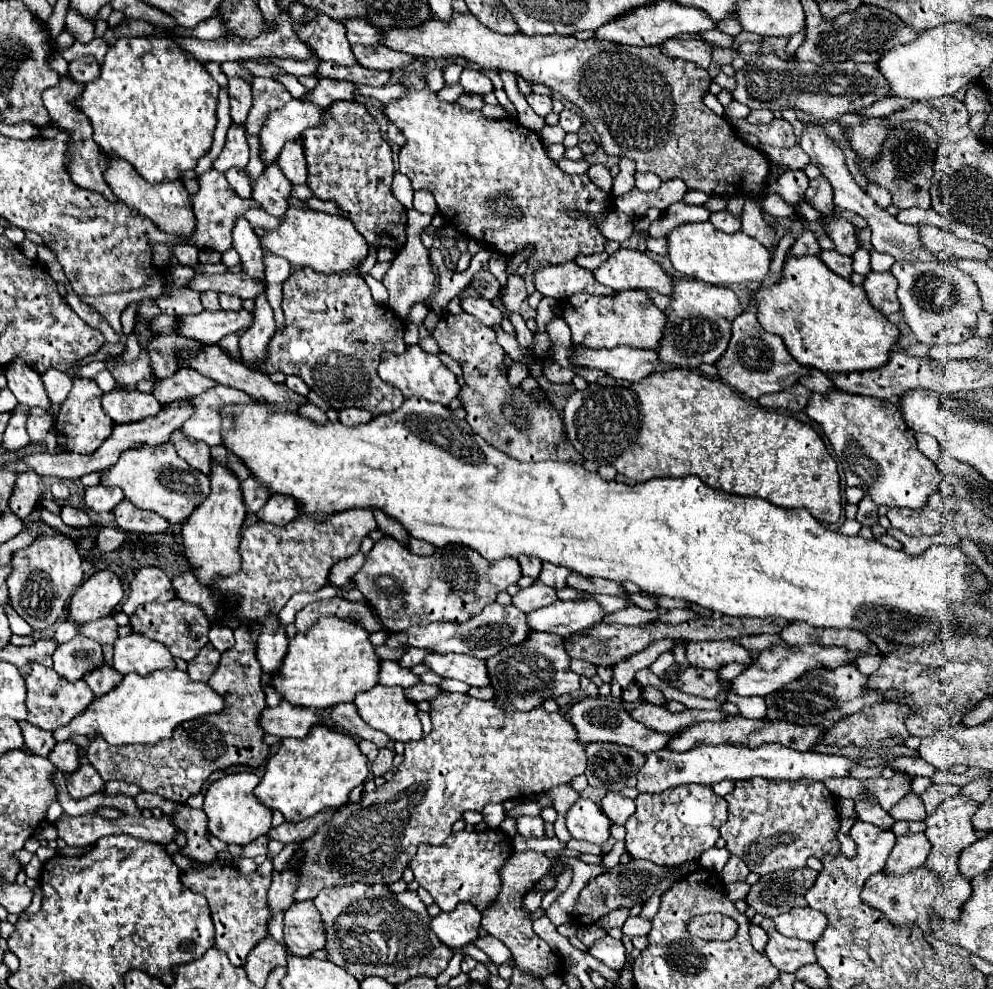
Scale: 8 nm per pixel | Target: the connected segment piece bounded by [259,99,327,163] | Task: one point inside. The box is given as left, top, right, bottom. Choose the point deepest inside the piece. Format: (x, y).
(287, 124)

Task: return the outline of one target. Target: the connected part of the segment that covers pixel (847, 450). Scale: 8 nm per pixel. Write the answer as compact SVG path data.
M831 387L827 393L813 393L807 415L817 421L827 441L833 445L837 461L845 467L849 487L861 487L875 505L887 507L923 507L927 497L939 489L943 475L927 459L907 429L899 405L875 397L855 397Z

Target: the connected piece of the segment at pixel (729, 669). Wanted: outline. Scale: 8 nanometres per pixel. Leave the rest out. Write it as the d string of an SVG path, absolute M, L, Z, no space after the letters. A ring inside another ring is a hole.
M731 663L731 665L719 669L719 677L721 677L721 681L731 681L731 679L735 679L739 673L743 673L743 671L745 671L743 665L739 667L737 663Z

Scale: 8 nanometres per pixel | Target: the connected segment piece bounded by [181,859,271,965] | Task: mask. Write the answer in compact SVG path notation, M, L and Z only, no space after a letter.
M213 859L207 869L201 871L183 871L181 881L187 889L203 893L209 901L213 925L215 925L215 947L225 951L233 965L243 965L249 951L261 941L267 933L267 889L271 877L261 877L259 873L241 875L233 861Z

